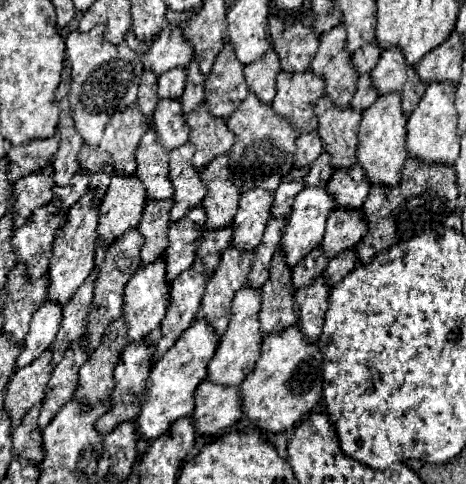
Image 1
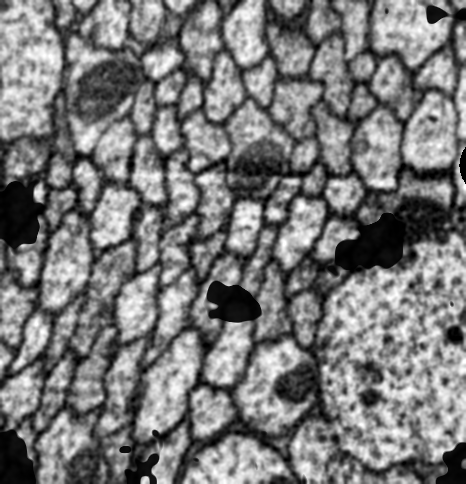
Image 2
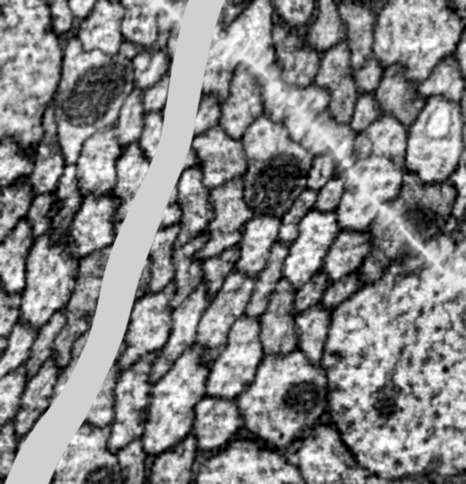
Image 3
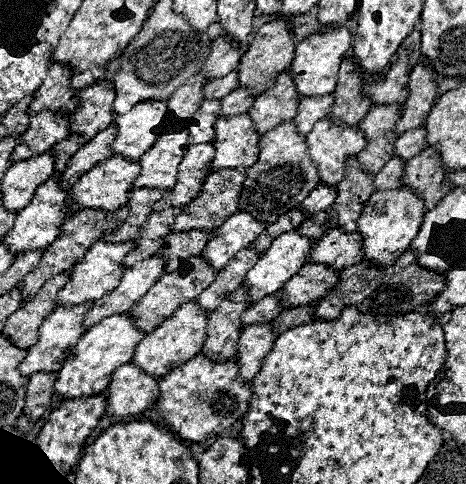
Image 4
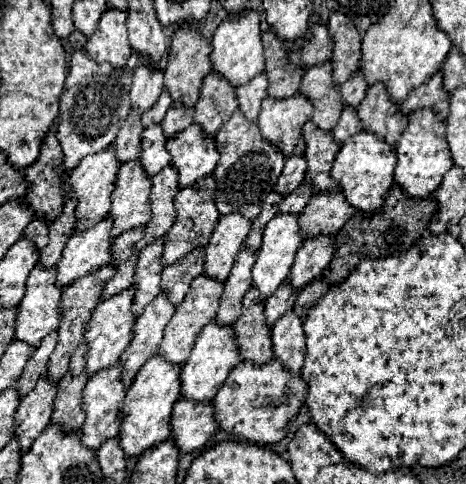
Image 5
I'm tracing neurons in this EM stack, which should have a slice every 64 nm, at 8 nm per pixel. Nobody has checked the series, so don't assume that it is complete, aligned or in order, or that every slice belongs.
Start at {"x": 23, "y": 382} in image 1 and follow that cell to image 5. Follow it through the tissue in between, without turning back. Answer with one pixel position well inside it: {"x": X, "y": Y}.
{"x": 0, "y": 416}

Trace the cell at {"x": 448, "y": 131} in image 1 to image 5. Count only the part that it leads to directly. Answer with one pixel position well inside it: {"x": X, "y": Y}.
{"x": 423, "y": 158}

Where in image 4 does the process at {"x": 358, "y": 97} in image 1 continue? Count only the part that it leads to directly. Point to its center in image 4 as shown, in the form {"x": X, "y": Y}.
{"x": 391, "y": 177}

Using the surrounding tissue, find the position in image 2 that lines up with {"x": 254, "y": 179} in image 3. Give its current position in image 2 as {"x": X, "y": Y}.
{"x": 233, "y": 168}

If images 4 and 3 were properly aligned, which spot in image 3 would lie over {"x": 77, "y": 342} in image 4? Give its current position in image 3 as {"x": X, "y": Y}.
{"x": 144, "y": 404}

